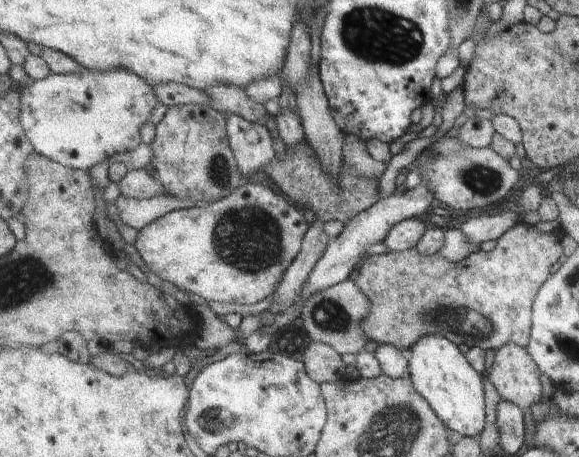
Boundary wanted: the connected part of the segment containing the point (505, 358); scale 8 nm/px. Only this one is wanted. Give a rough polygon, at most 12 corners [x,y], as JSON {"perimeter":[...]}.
{"perimeter":[[527,348],[496,351],[488,378],[525,410],[545,397]]}

